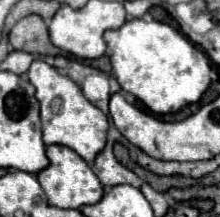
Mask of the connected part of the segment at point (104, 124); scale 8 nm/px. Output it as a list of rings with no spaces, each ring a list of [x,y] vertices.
[[[34,61],[28,69],[28,79],[36,87],[36,99],[40,101],[40,117],[42,117],[42,131],[46,145],[64,145],[74,149],[86,163],[92,163],[94,157],[106,145],[108,133],[108,119],[106,115],[90,103],[80,87],[66,75],[58,73],[52,65],[44,61]]]

